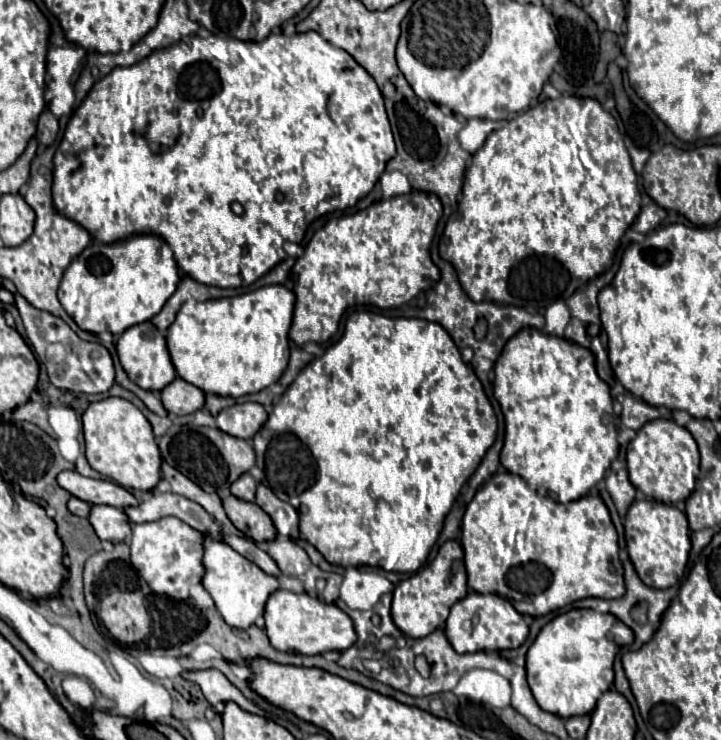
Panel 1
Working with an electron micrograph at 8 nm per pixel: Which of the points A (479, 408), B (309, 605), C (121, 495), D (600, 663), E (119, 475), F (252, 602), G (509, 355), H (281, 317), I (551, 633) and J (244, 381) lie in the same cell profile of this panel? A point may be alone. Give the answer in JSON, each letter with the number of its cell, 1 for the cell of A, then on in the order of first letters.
{"A":1,"B":2,"C":3,"D":4,"E":5,"F":6,"G":7,"H":8,"I":4,"J":8}

